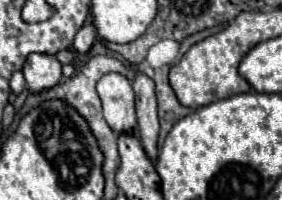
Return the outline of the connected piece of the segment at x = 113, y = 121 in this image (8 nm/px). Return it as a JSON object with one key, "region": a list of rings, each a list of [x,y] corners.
{"region":[[[106,74],[98,80],[96,92],[102,100],[104,118],[114,134],[122,134],[122,130],[136,130],[136,114],[134,114],[134,90],[130,82],[120,74]]]}

